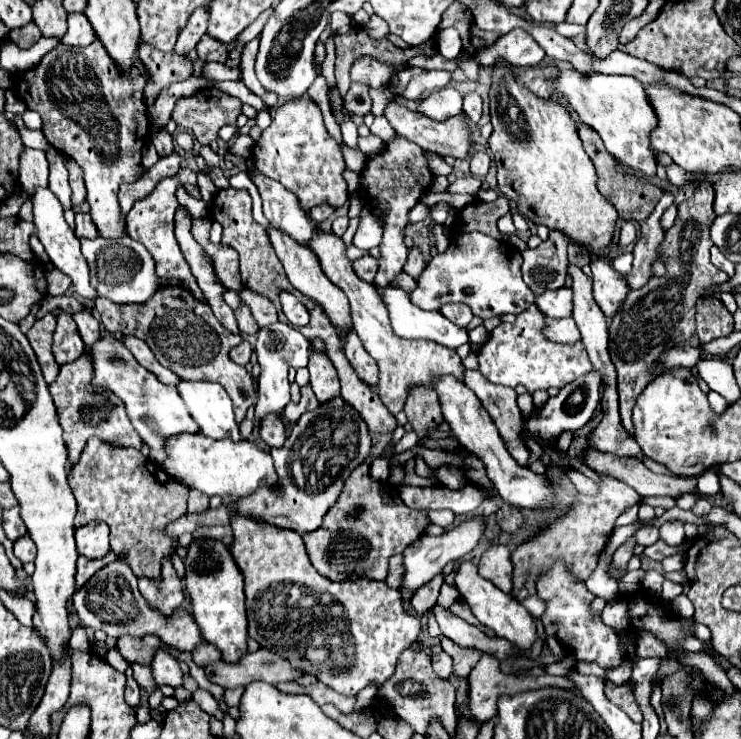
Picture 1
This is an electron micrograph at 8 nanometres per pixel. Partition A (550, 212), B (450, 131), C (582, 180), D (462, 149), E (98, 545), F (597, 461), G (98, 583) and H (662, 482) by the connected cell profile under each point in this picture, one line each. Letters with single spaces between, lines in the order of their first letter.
A C
B D
E
F H
G

